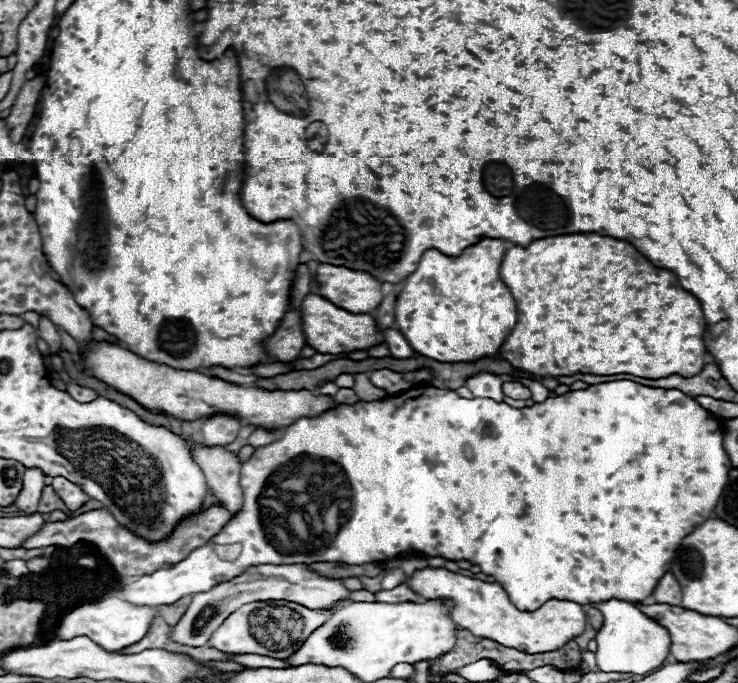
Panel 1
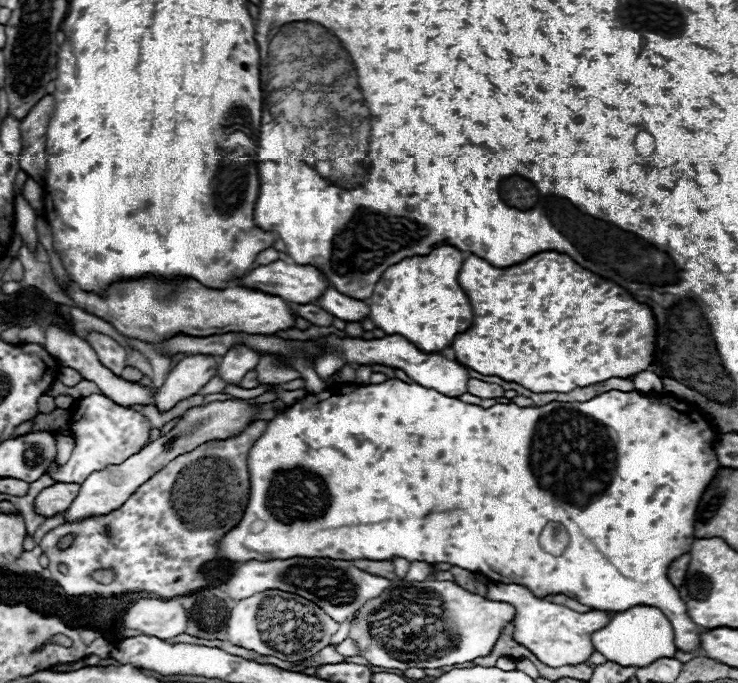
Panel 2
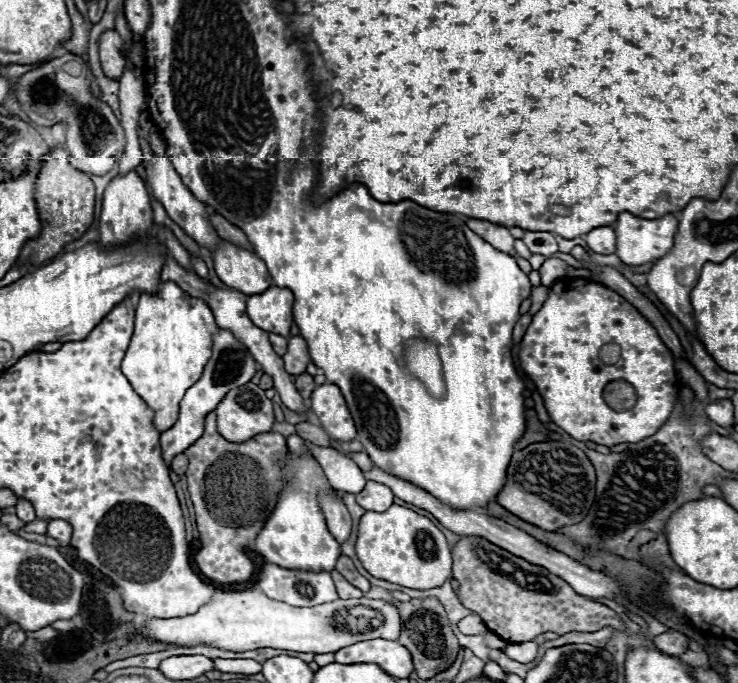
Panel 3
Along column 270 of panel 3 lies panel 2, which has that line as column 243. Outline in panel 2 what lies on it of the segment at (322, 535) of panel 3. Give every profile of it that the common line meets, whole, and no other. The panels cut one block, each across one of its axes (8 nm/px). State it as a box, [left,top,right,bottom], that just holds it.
[218,378,722,652]

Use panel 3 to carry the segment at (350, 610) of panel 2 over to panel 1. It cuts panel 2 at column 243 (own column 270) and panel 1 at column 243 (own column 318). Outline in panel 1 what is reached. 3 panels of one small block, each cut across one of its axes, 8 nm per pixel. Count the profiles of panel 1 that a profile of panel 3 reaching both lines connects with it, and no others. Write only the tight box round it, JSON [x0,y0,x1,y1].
[170,564,350,646]

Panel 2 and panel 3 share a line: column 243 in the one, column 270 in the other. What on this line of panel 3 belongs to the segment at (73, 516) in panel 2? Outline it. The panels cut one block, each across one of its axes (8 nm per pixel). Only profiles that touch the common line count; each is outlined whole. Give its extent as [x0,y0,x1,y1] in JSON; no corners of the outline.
[216,382,274,442]

